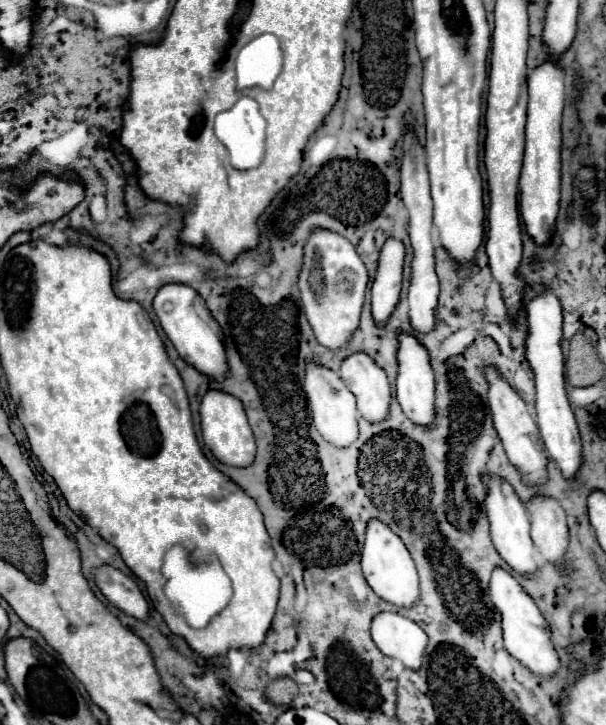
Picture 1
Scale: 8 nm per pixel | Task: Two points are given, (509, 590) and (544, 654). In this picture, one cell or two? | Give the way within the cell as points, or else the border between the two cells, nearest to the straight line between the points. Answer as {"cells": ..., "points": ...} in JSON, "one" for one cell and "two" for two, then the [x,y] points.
{"cells":"one","points":[[521,623]]}

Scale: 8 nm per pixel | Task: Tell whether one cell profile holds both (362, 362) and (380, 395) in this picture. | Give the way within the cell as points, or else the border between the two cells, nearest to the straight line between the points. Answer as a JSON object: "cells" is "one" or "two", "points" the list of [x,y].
{"cells":"one","points":[[371,380]]}

